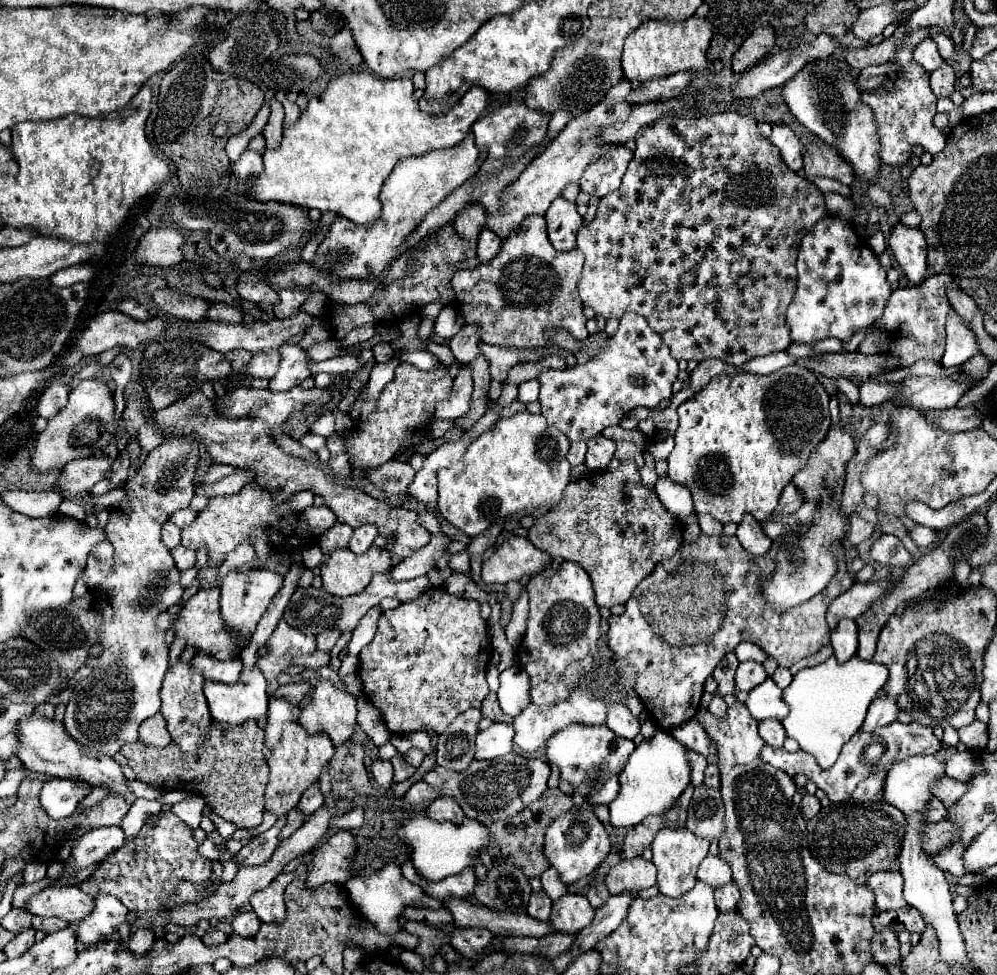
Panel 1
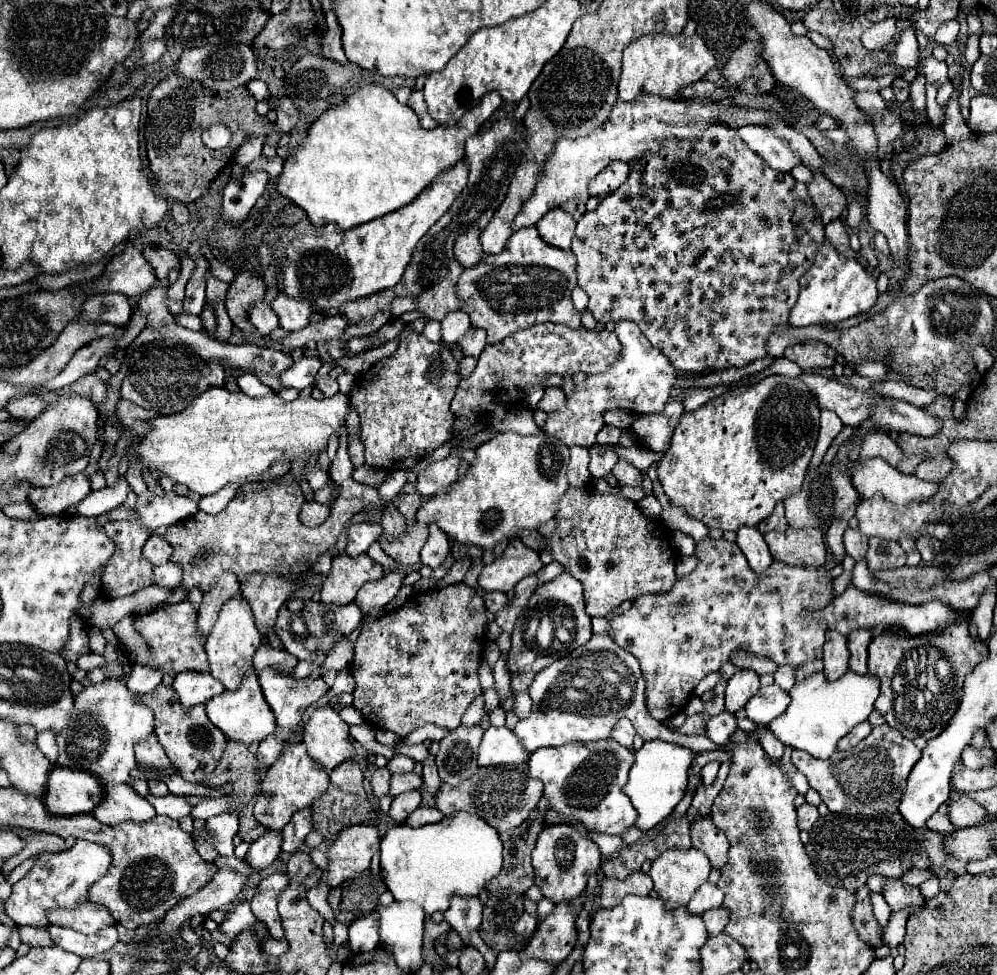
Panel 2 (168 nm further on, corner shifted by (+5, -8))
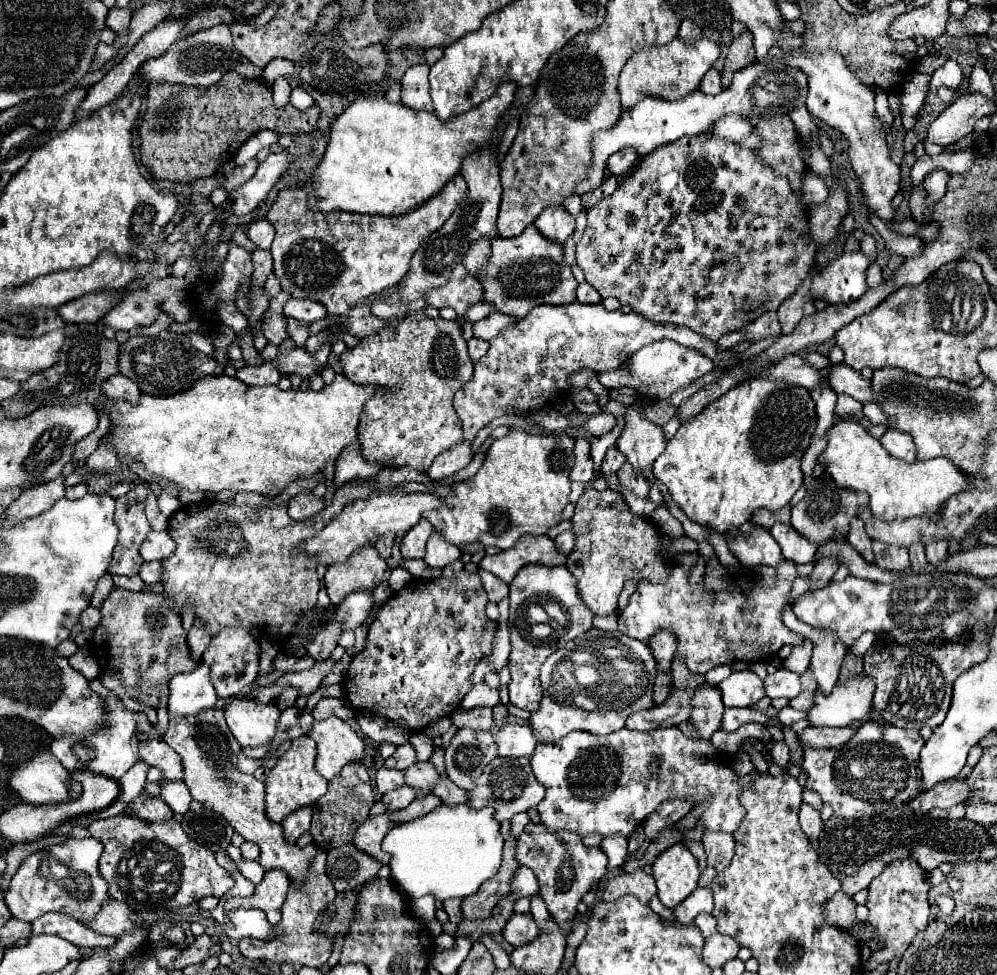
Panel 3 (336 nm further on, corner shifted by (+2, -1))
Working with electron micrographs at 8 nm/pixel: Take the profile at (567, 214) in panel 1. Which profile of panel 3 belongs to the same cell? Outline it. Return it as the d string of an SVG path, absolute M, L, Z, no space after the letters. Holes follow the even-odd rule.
M556 206L556 208L546 208L536 220L534 226L540 230L542 236L546 236L548 240L560 242L564 244L568 240L568 236L574 232L576 222L574 216L566 212L564 206Z

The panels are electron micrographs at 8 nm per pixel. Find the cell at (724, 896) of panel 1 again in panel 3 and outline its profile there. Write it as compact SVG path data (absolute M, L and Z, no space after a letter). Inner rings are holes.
M700 914L700 916L696 916L694 924L702 930L702 936L704 938L708 938L710 934L716 932L716 918L712 914Z

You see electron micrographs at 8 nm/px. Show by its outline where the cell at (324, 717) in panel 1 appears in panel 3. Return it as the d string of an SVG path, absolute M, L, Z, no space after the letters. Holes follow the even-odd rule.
M334 714L320 722L314 720L308 736L318 746L316 770L326 780L332 780L342 770L342 766L358 762L364 756L364 740L348 722Z

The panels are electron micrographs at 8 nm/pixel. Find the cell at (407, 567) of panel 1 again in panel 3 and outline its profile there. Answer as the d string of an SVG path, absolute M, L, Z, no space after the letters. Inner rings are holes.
M358 590L358 592L348 594L342 600L342 604L338 606L336 616L344 624L344 630L354 630L362 622L366 622L366 618L370 616L372 606L374 606L372 590Z

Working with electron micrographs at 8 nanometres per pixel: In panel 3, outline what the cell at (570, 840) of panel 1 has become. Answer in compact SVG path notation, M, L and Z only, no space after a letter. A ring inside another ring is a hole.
M528 824L518 838L516 858L520 864L528 866L540 884L540 896L544 898L550 916L558 922L570 922L576 914L576 906L582 896L590 890L594 880L600 880L606 874L608 858L600 848L588 848L582 844L582 838L576 832L568 830L548 830L542 824Z

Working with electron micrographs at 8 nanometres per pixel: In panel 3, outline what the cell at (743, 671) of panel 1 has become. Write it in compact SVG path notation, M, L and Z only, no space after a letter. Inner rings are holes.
M750 670L732 672L724 682L720 682L718 688L722 692L724 706L744 708L744 706L752 706L764 696L762 680Z

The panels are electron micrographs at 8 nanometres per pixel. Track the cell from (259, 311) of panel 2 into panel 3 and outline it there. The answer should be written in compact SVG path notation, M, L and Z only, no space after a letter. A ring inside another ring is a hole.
M270 314L266 316L264 324L262 324L262 332L268 338L268 342L280 346L284 342L286 334L286 318L282 314Z

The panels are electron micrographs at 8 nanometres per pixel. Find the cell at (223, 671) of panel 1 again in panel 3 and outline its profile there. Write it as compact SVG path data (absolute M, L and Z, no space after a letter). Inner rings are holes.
M200 664L192 672L176 674L168 686L170 686L170 698L168 698L170 714L190 716L204 708L216 706L218 696L210 678L208 664Z

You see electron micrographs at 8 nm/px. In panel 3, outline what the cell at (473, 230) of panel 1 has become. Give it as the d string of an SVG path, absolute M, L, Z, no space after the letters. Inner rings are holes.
M476 240L468 248L462 264L466 266L468 272L472 272L472 276L478 276L478 272L486 266L488 256L490 256L490 240Z

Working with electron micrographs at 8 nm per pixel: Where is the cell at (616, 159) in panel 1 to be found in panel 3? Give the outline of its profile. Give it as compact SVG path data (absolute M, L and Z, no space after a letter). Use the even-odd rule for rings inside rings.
M624 148L624 150L620 150L620 152L610 156L608 172L612 176L622 176L622 174L626 174L636 164L636 160L638 160L638 154L632 148Z

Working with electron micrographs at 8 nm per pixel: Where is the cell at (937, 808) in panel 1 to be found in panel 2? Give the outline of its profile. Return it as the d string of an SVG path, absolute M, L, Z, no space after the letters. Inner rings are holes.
M941 805L941 807L937 809L937 813L933 813L933 815L927 819L927 827L929 827L931 831L939 831L939 833L943 833L943 835L949 835L949 831L955 829L955 827L951 825L951 821L949 821L947 805Z

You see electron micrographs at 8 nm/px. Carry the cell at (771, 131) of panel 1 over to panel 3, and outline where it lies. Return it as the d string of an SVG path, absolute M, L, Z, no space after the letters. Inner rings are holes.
M728 114L728 116L720 118L712 126L710 132L714 132L720 138L732 140L732 142L744 146L744 148L752 148L752 150L760 148L760 136L756 136L754 126L746 118L742 118L738 114Z

